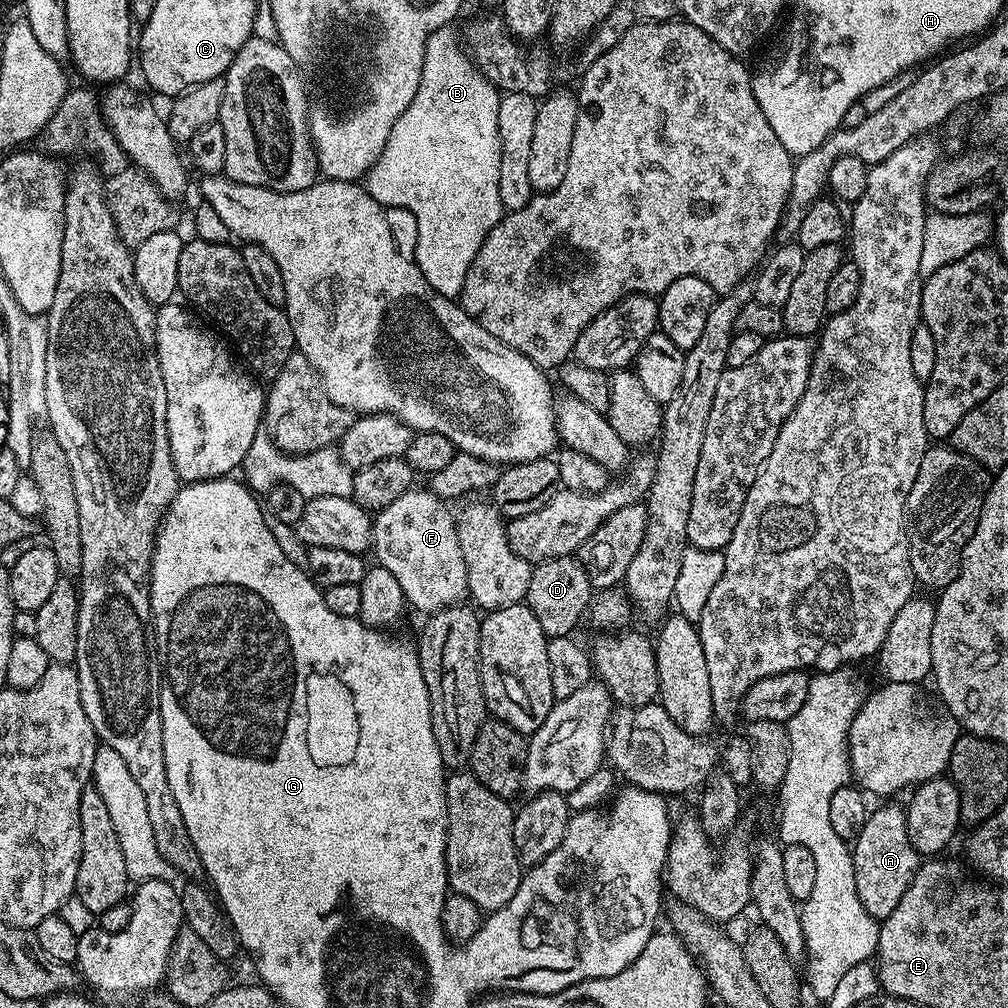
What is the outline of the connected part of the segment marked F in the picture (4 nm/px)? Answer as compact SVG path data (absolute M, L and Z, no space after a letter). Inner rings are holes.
M414 486L402 498L390 502L390 506L375 513L372 521L371 551L376 552L375 563L381 568L390 570L398 586L402 586L402 594L409 605L412 604L423 614L431 614L459 604L468 596L468 566L469 557L462 550L456 533L457 517L445 501L440 500L427 487Z

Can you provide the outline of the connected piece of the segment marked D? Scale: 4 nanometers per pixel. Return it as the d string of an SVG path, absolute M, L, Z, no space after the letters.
M575 555L559 556L553 560L539 561L530 574L530 586L526 603L534 610L545 636L572 636L579 626L580 619L585 619L589 604L594 597L594 589L586 570Z

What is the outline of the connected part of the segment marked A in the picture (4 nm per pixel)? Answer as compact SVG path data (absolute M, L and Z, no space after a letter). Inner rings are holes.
M884 802L881 808L873 807L869 811L866 818L866 826L862 826L862 834L858 834L858 838L851 845L852 849L852 865L854 866L854 882L858 886L858 898L862 898L862 906L866 906L866 910L870 915L876 919L877 922L890 918L890 913L898 907L898 902L902 902L902 894L906 894L906 890L910 886L910 882L914 878L914 874L920 869L922 863L922 857L919 852L914 850L914 846L910 842L910 834L908 833L908 814L903 807L900 808L896 804L886 804L890 802Z

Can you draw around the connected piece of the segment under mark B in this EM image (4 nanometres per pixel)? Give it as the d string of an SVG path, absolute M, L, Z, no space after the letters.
M452 26L439 28L434 30L434 34L428 36L418 94L414 94L414 102L410 102L410 106L406 106L402 118L398 118L398 122L394 122L394 130L390 130L390 138L386 142L386 150L382 150L378 162L374 162L374 166L367 174L366 187L369 194L377 202L384 205L385 209L405 208L416 219L416 253L414 253L416 265L422 270L426 282L430 282L430 286L434 286L434 290L438 290L438 294L456 298L459 297L461 290L464 288L466 274L470 270L478 250L482 250L482 242L486 242L490 230L494 230L494 226L498 226L498 222L504 219L506 209L502 202L502 194L498 194L498 166L500 165L498 106L500 105L501 93L482 75L479 68L472 63L472 57L462 47L461 37L458 35L458 32L456 36L454 29L455 27Z

